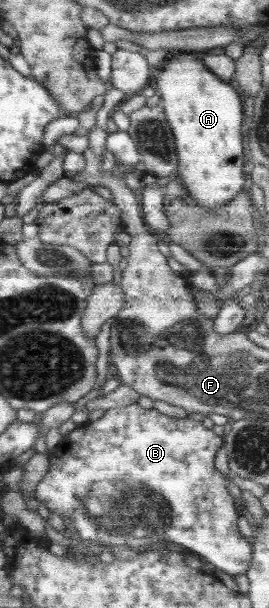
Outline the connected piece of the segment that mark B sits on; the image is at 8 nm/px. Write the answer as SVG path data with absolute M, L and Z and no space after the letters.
M137 402L128 406L111 408L105 410L104 415L98 420L89 421L84 426L76 427L57 447L49 451L49 469L43 479L37 484L34 496L40 502L45 503L45 507L49 509L50 513L57 513L63 520L73 524L81 540L101 541L103 551L111 551L113 545L119 545L119 547L121 545L133 545L133 549L155 549L153 545L161 545L161 543L163 545L177 545L177 547L189 549L191 553L197 553L198 556L203 556L209 563L215 565L217 569L221 569L221 571L225 571L231 576L244 574L252 564L251 553L253 551L249 547L249 541L237 529L237 511L235 511L233 497L227 491L227 479L213 465L213 459L215 459L215 455L217 455L221 445L223 445L221 436L215 435L213 430L205 428L201 422L195 421L188 416L179 419L168 417L155 408L146 409L141 407Z

